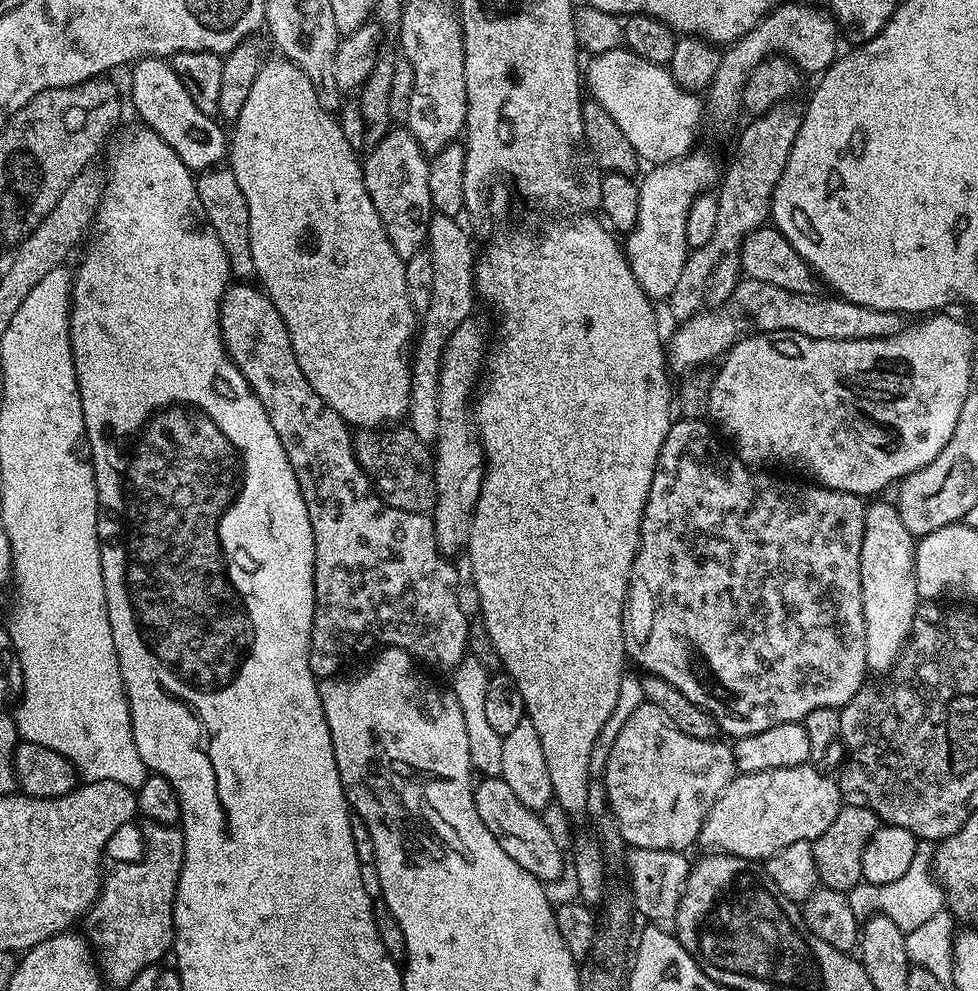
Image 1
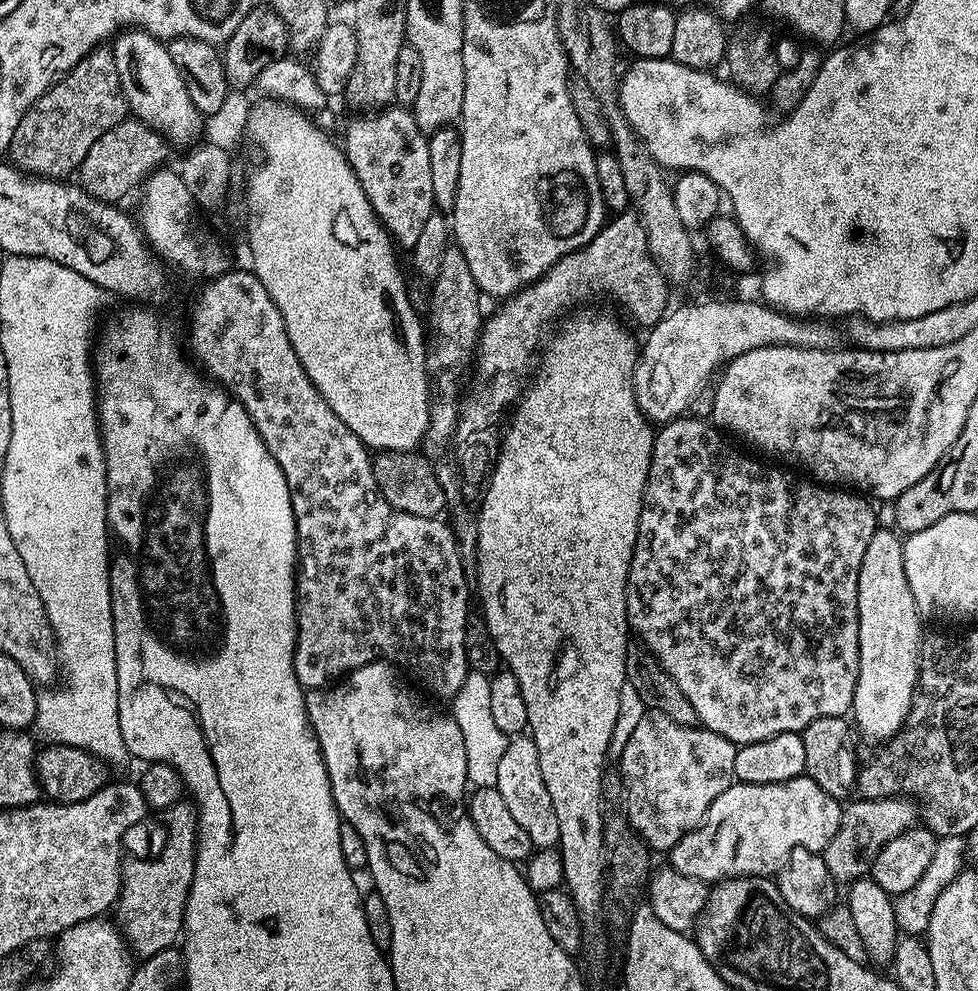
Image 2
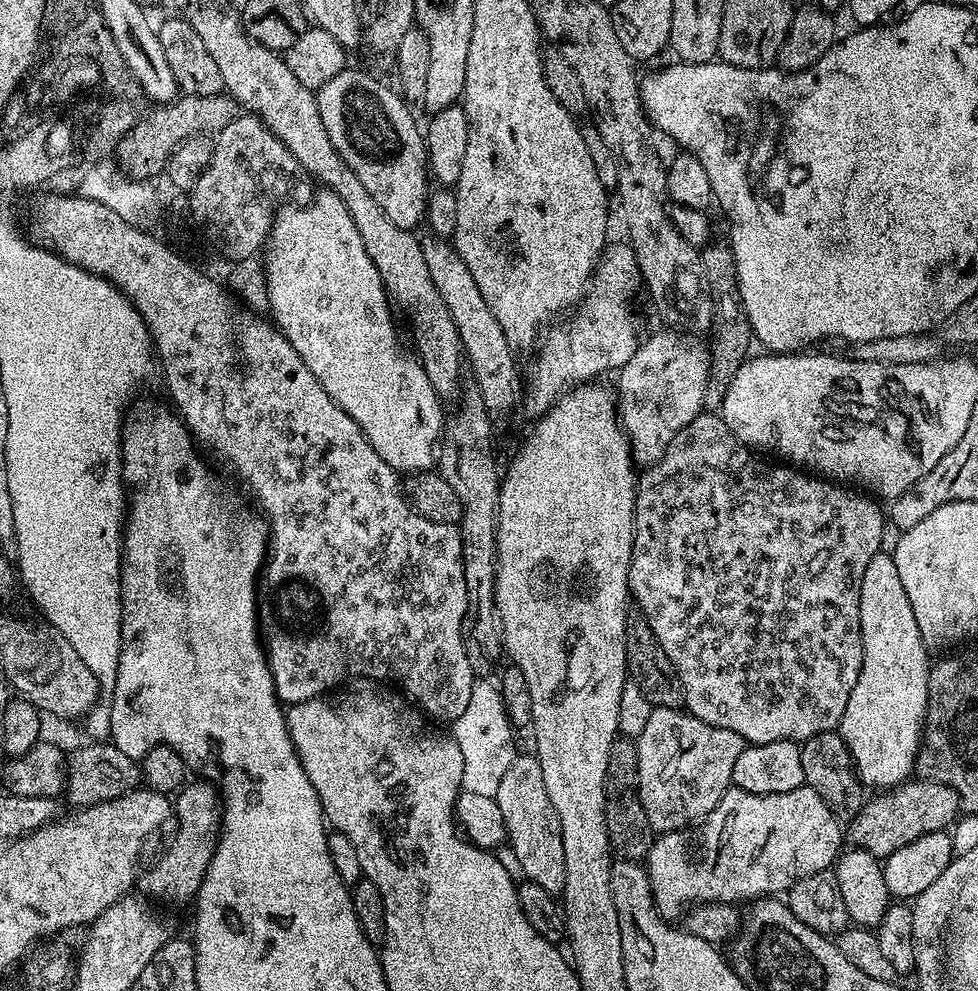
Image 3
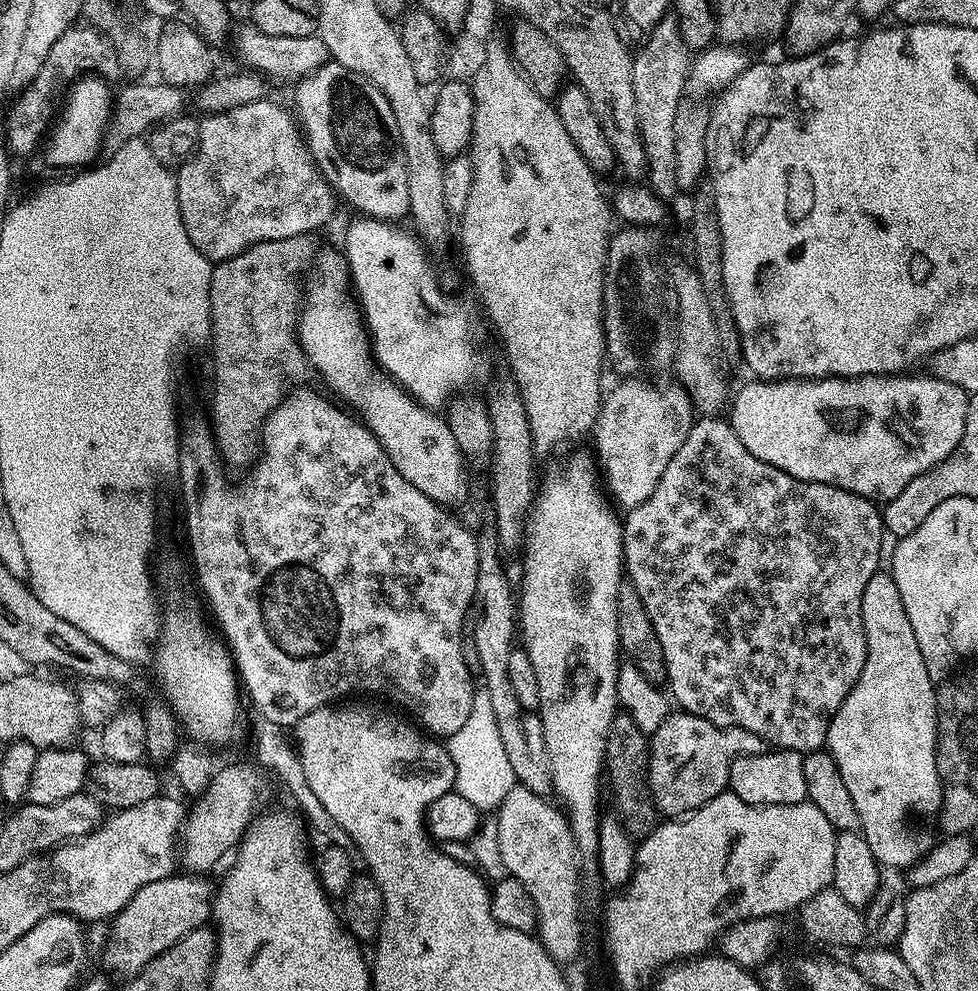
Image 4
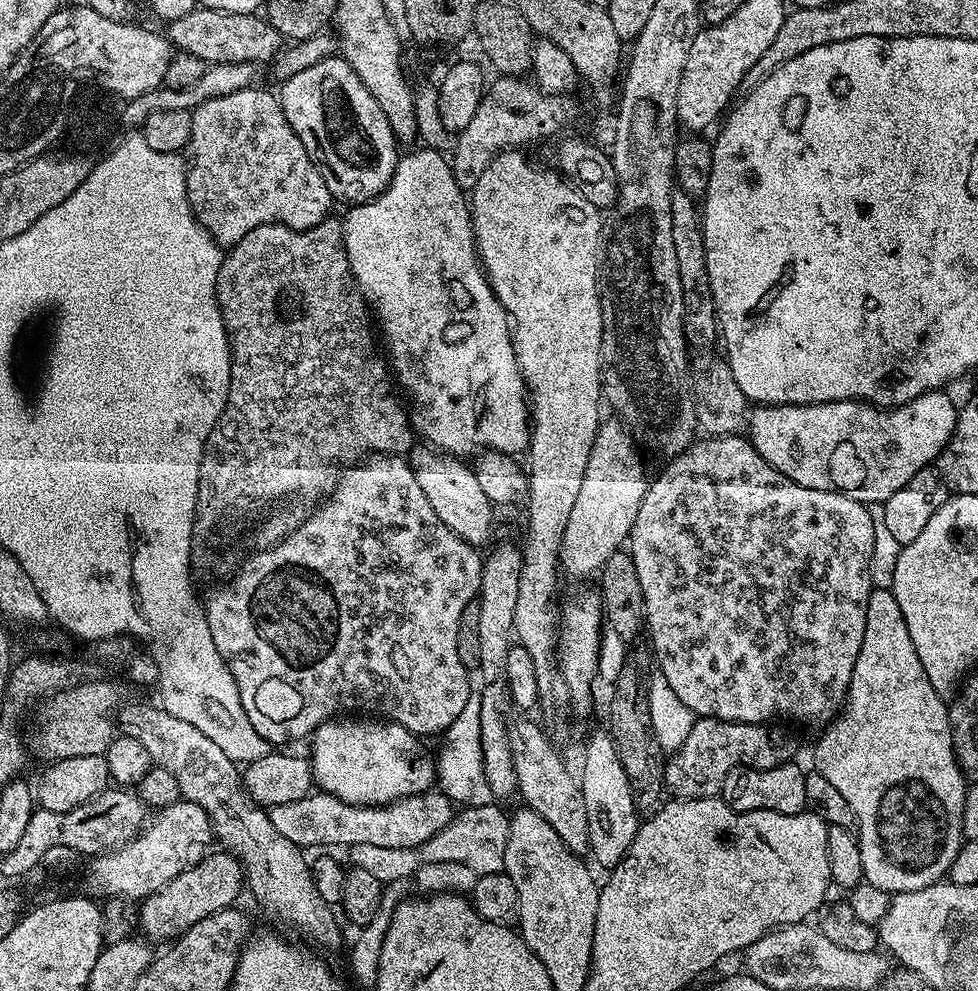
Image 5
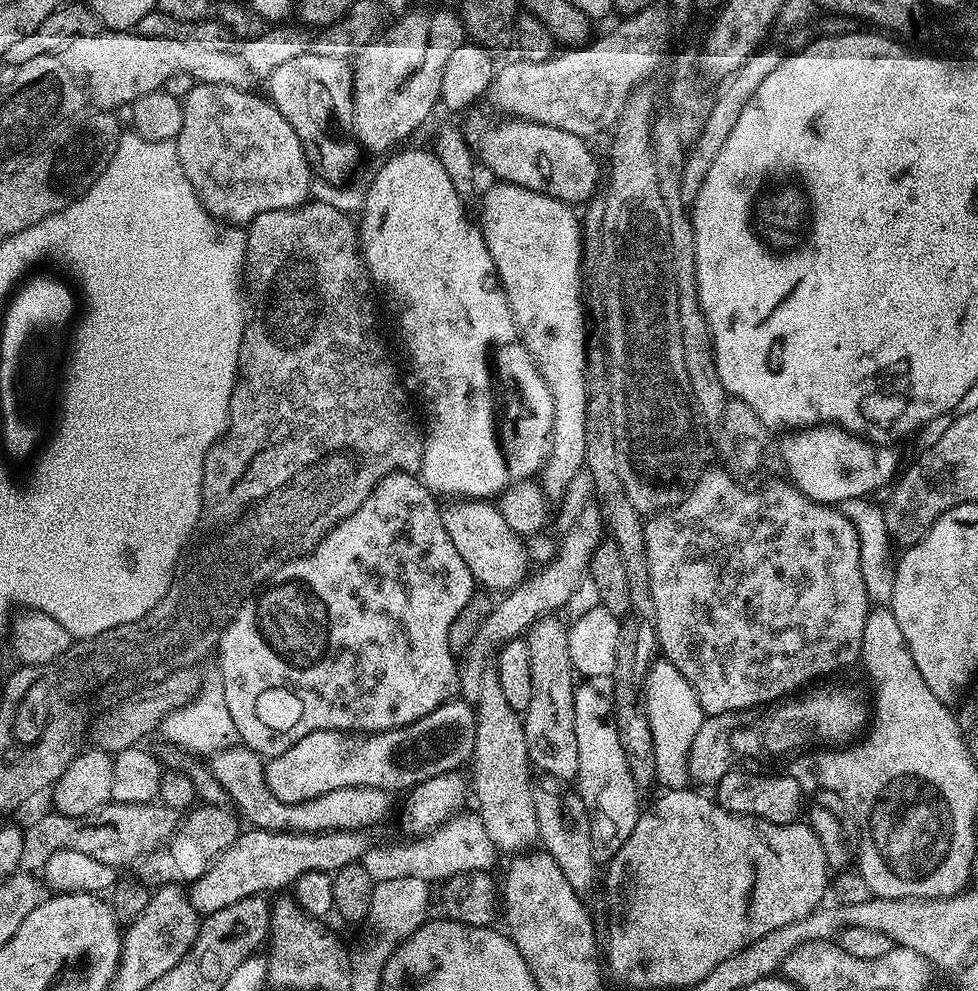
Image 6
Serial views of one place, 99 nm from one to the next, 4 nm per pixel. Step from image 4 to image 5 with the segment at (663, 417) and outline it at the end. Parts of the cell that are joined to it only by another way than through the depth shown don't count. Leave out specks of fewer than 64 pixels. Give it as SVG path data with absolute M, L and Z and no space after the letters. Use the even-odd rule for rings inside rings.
M605 419L596 432L594 446L590 450L590 462L586 462L586 474L582 474L582 487L578 490L574 510L570 510L570 522L566 522L566 530L562 534L559 571L564 576L595 577L606 558L625 547L632 534L634 518L638 518L638 506L642 506L642 498L650 483L650 476L644 473L644 464L636 453L638 448L628 429L619 419L611 419Z

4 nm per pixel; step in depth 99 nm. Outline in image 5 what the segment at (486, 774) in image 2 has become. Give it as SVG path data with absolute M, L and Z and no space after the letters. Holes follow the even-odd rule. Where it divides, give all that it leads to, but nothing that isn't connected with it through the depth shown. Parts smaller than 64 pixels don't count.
M473 694L462 709L462 714L454 718L448 731L443 735L444 746L440 756L435 757L436 779L439 791L451 798L453 805L464 808L486 806L493 803L490 782L484 769L482 754L482 718L480 717L480 697Z

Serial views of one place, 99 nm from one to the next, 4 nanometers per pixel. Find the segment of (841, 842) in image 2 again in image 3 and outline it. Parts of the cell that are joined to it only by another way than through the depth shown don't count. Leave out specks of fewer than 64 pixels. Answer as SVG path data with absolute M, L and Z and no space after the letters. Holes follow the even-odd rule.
M920 778L917 781L917 784L905 782L893 790L873 795L876 796L873 800L872 797L865 799L860 813L847 825L847 839L849 836L855 847L866 850L874 857L883 858L906 846L906 842L922 838L922 834L943 832L949 826L955 825L962 812L955 790L932 780Z

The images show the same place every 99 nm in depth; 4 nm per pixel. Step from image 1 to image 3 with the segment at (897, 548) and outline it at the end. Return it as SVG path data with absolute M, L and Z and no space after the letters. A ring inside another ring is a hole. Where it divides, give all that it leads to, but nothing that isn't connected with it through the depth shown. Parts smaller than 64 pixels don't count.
M882 551L870 558L870 566L866 566L866 574L862 574L860 629L862 666L858 682L854 682L854 690L850 690L850 702L846 702L846 714L842 714L838 731L850 750L861 785L869 789L876 788L872 790L892 790L905 783L916 767L916 754L922 743L924 715L928 712L930 649L918 630L918 618L914 618L914 609L910 607L910 598L906 598L902 578L898 578L898 566L894 566L891 555Z

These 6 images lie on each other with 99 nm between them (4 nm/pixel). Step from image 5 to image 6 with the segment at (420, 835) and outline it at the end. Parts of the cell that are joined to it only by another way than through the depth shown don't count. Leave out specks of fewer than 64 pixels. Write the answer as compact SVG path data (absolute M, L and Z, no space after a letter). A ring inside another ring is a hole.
M235 746L214 752L210 756L210 767L214 778L224 787L225 797L233 800L235 811L245 821L249 820L252 828L261 828L267 832L358 832L369 830L380 824L392 812L393 793L381 788L343 788L330 790L330 794L318 794L318 798L310 798L306 802L282 802L282 798L274 798L270 786L266 786L264 777L265 761L256 753L243 746Z

